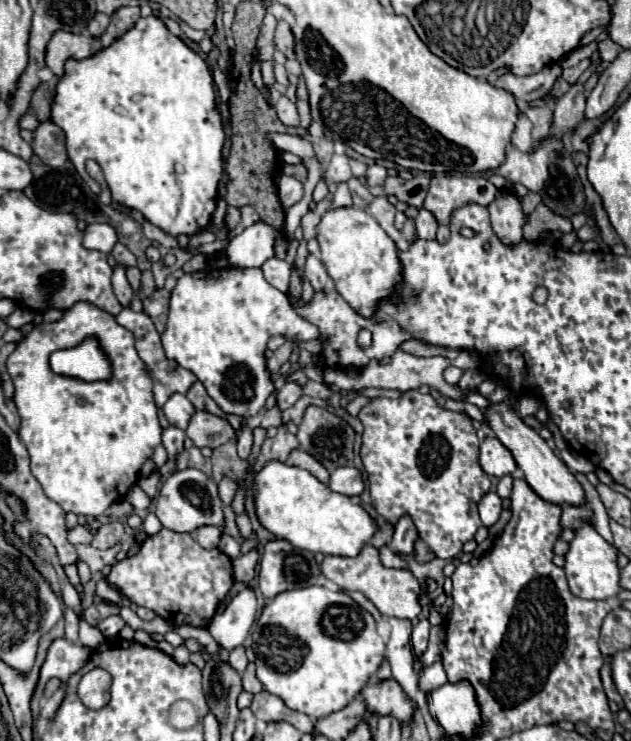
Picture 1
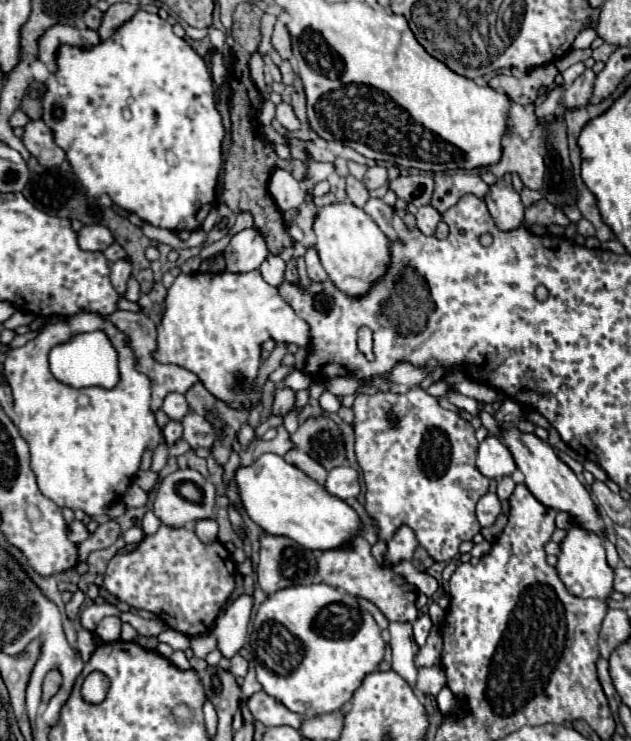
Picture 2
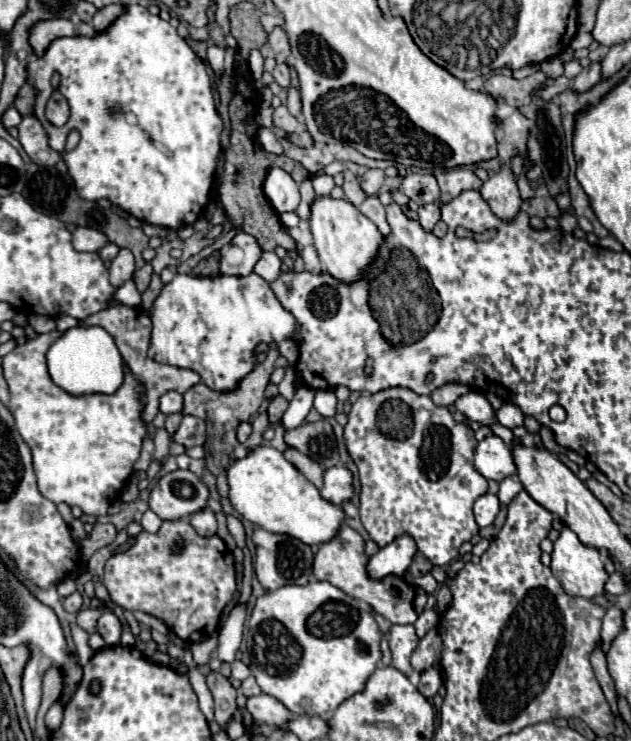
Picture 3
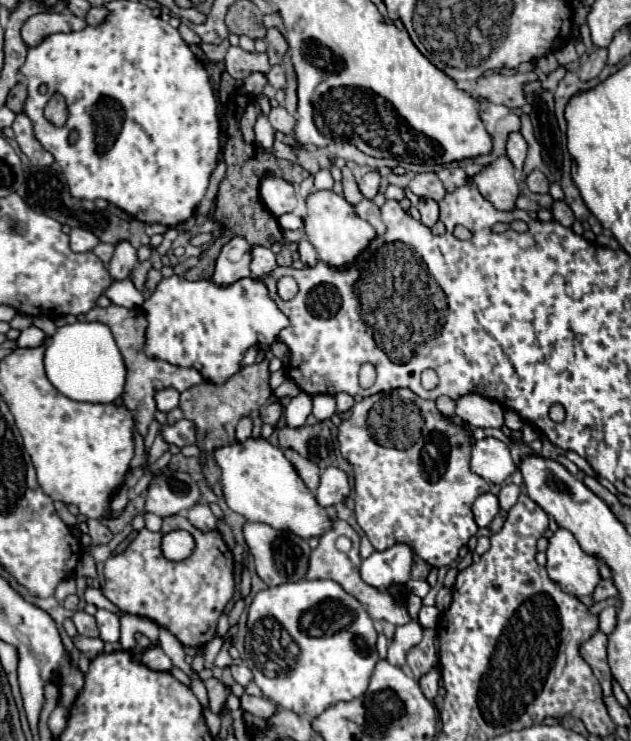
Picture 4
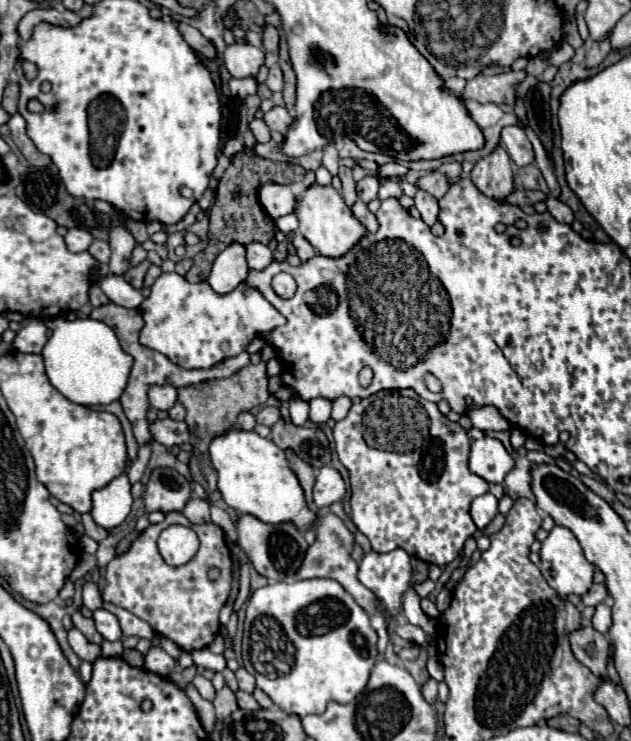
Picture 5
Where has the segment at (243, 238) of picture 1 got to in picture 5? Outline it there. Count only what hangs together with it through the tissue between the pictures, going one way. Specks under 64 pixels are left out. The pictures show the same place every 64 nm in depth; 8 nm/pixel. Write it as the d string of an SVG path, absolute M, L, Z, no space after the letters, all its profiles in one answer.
M230 244L214 260L212 272L210 272L210 276L208 276L206 282L212 286L212 290L216 294L228 294L240 282L244 282L246 276L248 276L246 250L244 250L242 244Z

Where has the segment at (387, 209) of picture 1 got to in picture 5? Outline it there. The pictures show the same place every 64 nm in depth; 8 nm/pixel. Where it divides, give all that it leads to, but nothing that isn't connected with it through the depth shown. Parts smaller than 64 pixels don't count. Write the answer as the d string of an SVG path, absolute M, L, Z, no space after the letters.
M356 202L350 210L352 210L352 214L356 216L356 220L360 220L360 224L364 224L364 228L366 228L368 232L376 232L376 230L378 230L376 216L366 208L364 202Z

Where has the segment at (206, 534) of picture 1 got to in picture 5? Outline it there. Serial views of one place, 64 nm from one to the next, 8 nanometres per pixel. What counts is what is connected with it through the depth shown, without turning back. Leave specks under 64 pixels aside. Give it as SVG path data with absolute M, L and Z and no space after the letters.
M192 498L188 500L188 504L184 506L182 514L194 522L194 524L202 524L202 522L210 522L210 506L208 502L200 500L200 498Z

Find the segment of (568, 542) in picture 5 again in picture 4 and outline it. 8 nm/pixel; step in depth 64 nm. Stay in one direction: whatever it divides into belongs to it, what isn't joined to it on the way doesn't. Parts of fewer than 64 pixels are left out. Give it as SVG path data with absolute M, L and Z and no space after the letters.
M558 528L548 540L546 558L550 580L556 582L566 594L588 596L600 582L598 558L586 554L566 528Z

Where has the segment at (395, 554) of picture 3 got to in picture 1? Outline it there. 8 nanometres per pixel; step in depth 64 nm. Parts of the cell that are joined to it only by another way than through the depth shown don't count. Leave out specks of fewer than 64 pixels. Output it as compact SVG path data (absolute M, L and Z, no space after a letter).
M404 516L404 518L400 518L400 522L394 526L394 536L392 536L392 540L390 540L390 550L392 550L394 554L412 554L416 540L418 540L416 526L412 524L410 516Z

